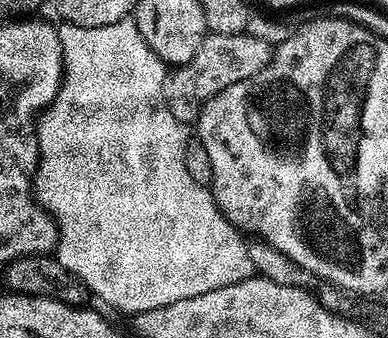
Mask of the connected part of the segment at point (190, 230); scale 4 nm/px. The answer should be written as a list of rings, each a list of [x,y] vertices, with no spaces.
[[[135,19],[119,20],[110,26],[94,26],[93,28],[61,23],[58,31],[64,55],[64,81],[60,84],[54,102],[40,113],[36,122],[40,161],[34,177],[34,199],[56,221],[58,239],[54,256],[68,271],[68,275],[75,276],[89,293],[93,297],[97,296],[102,303],[129,314],[149,312],[155,308],[170,306],[174,302],[182,302],[182,298],[194,298],[198,294],[206,294],[210,290],[237,284],[257,275],[254,262],[250,262],[249,241],[245,239],[240,229],[234,227],[225,218],[212,197],[211,191],[205,185],[194,182],[194,178],[190,178],[190,173],[186,171],[186,146],[190,139],[189,125],[178,122],[178,118],[170,114],[168,102],[164,98],[166,65],[158,58],[158,54],[154,54],[154,50],[150,50],[146,38],[142,38],[138,30]]]

